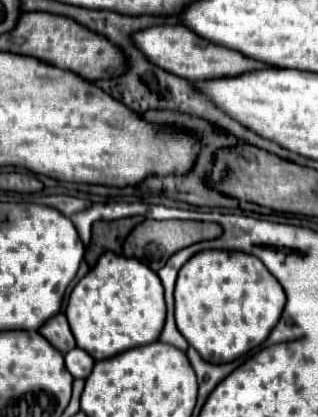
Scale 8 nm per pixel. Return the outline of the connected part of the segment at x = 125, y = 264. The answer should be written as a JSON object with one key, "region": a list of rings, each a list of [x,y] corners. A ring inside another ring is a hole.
{"region":[[[108,251],[72,289],[66,317],[78,347],[90,353],[96,361],[110,359],[132,347],[154,343],[158,341],[166,319],[162,281],[138,259],[120,257]]]}

